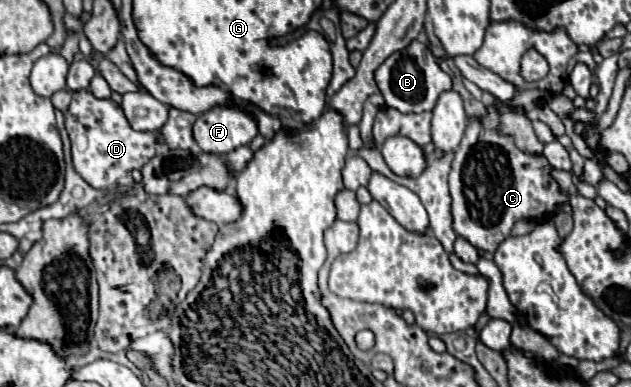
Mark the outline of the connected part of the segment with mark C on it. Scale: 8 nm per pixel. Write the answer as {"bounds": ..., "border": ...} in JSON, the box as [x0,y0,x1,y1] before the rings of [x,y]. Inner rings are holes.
{"bounds":[448,106,572,252],"border":[[[486,106],[486,114],[480,118],[468,118],[464,138],[454,152],[448,180],[454,232],[482,252],[494,252],[518,220],[538,224],[550,220],[556,210],[572,214],[570,200],[554,180],[548,160],[542,154],[522,152],[514,144],[514,138],[506,136],[498,128],[500,112],[496,106]]]}

